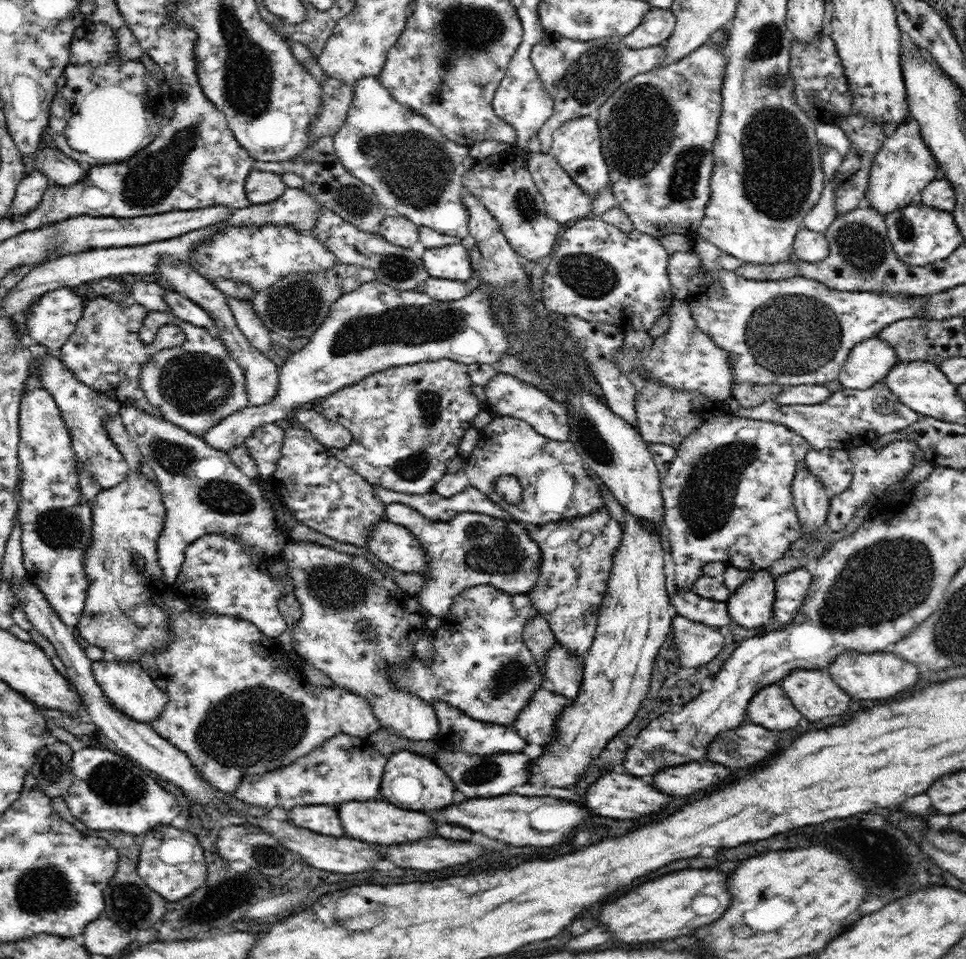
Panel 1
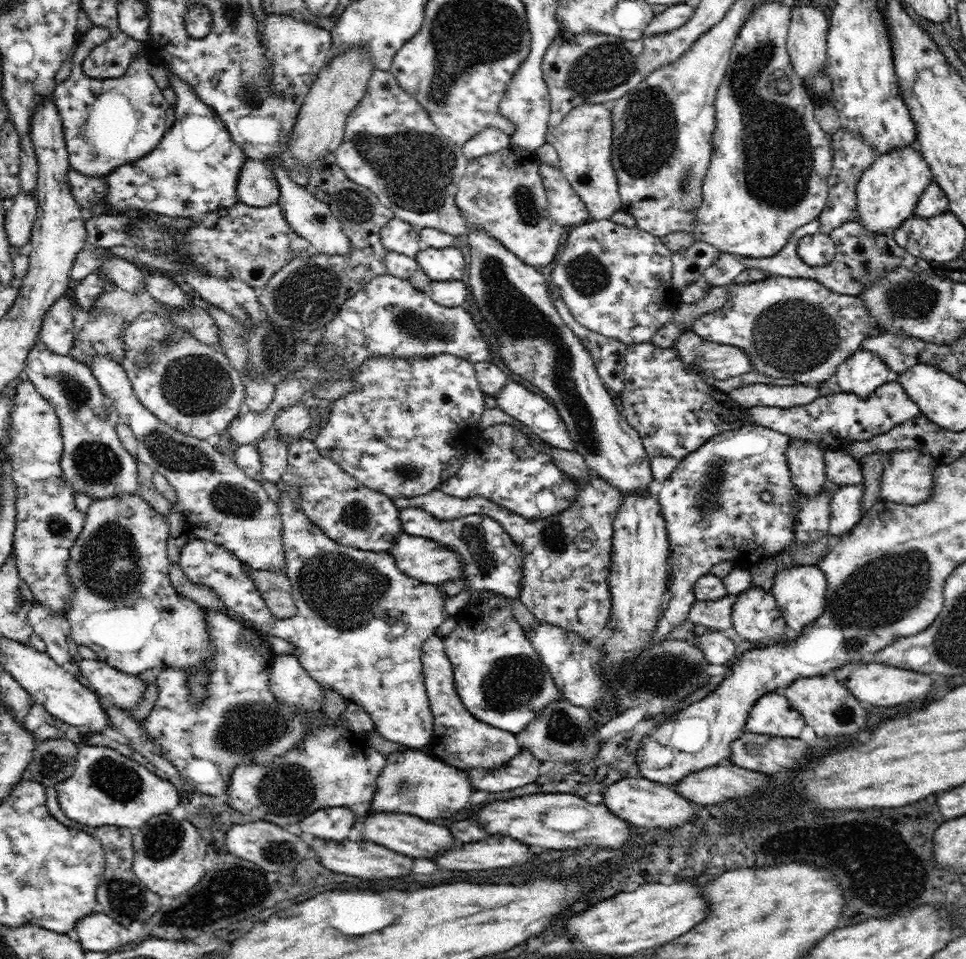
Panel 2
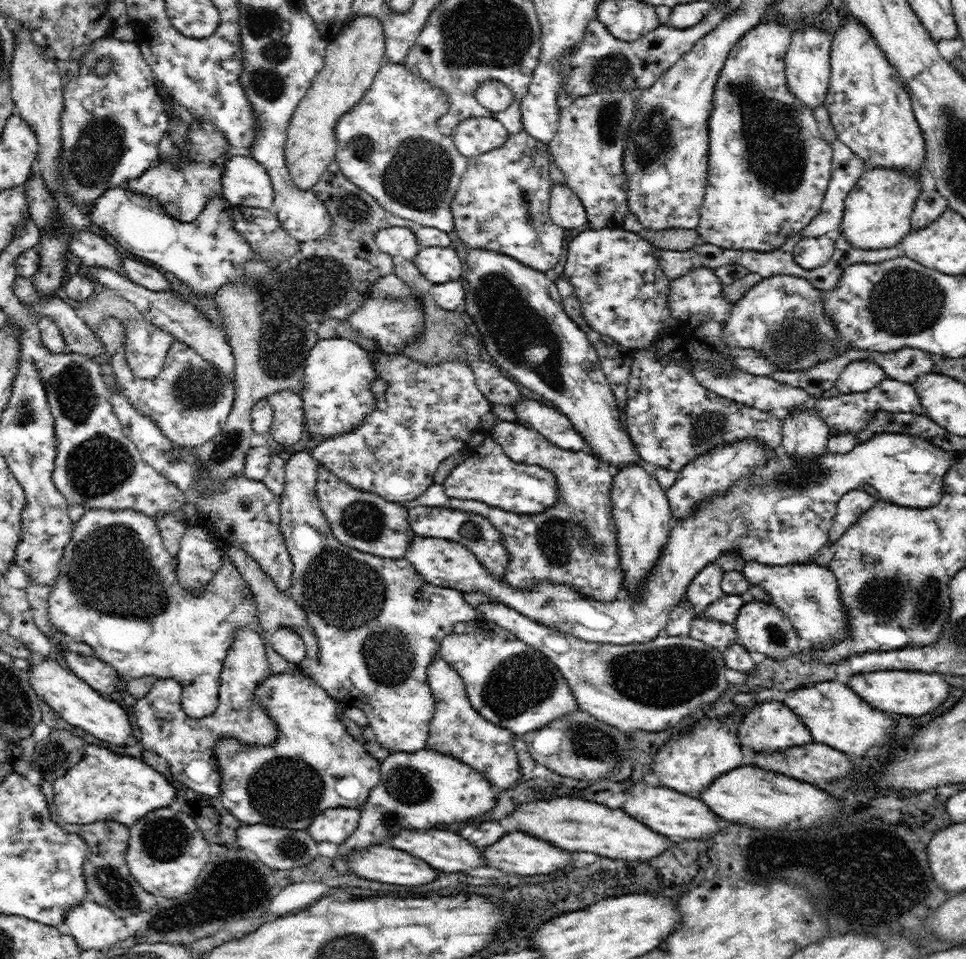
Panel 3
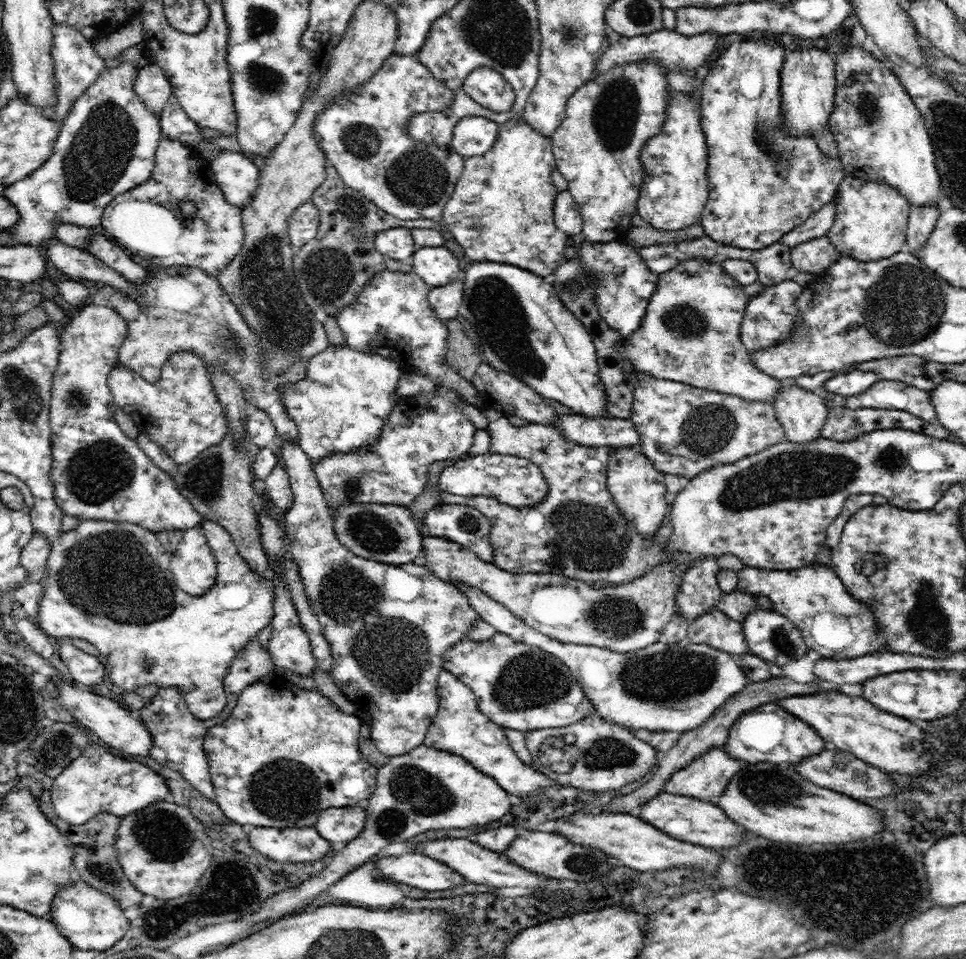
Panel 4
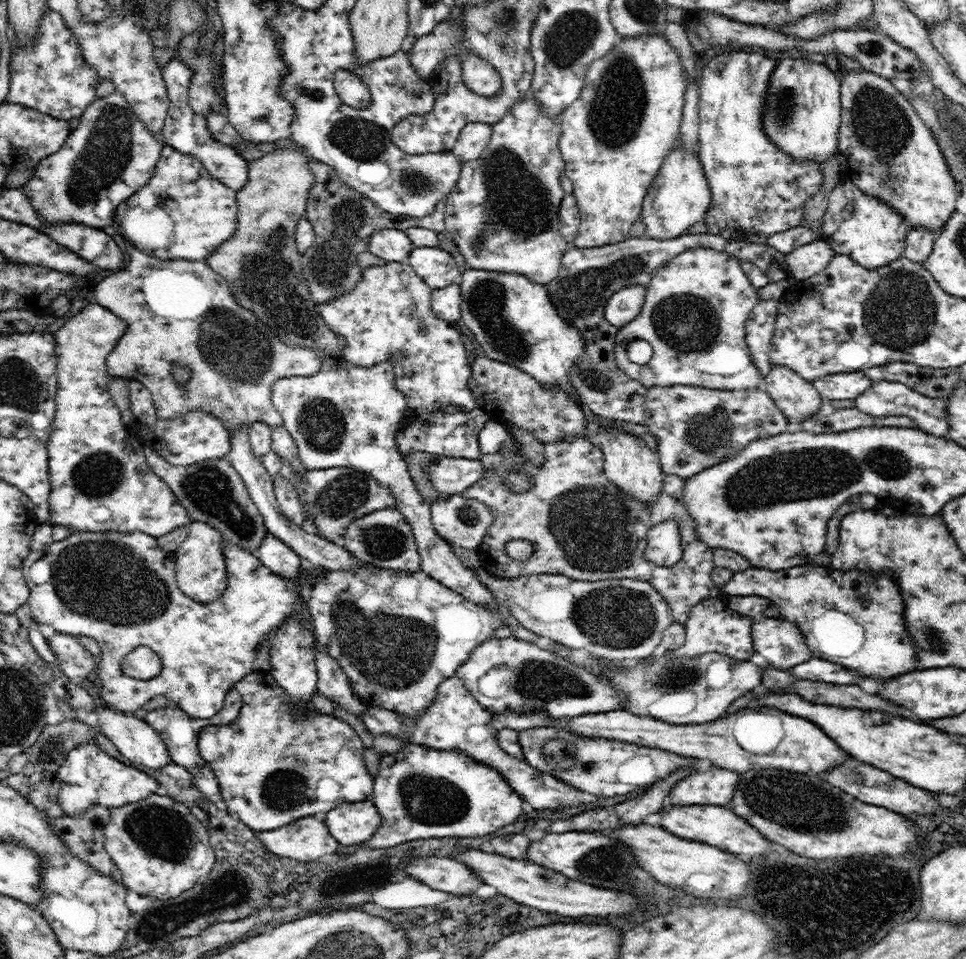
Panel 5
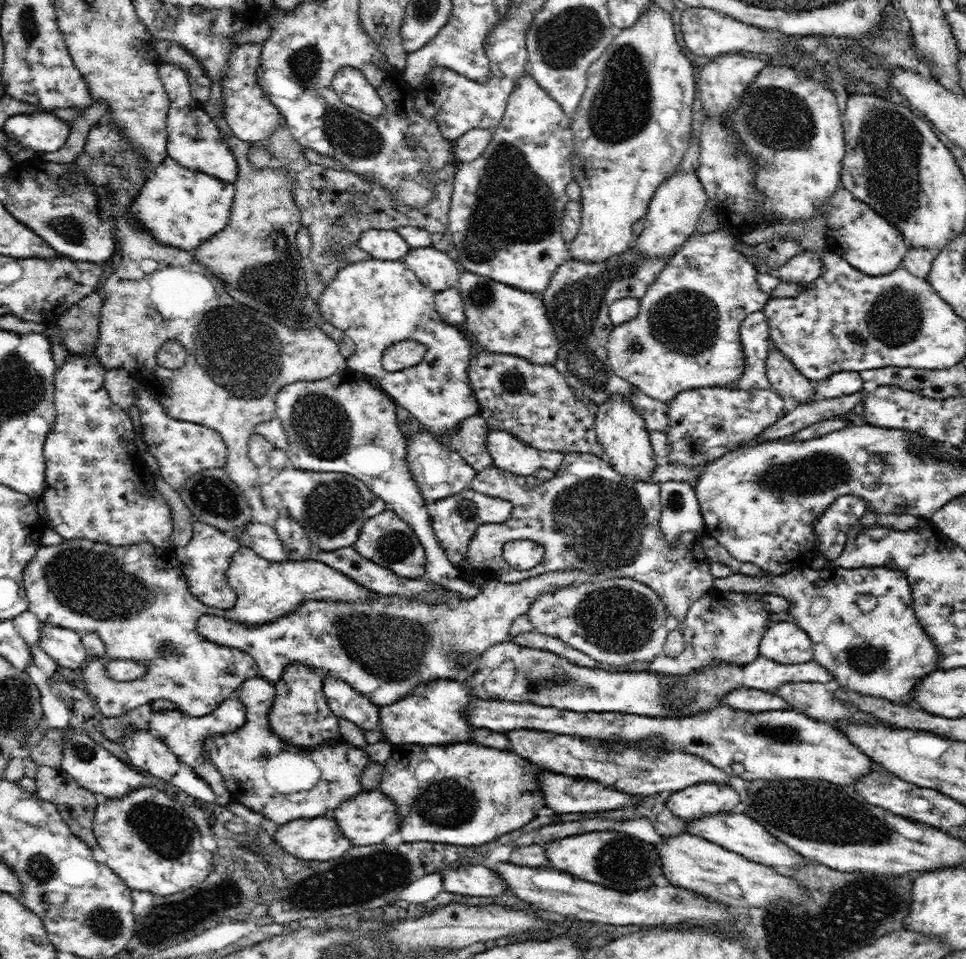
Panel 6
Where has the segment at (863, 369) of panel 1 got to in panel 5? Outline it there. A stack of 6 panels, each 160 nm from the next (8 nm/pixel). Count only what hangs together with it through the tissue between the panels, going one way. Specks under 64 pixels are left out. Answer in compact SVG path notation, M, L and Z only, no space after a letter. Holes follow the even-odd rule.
M837 372L813 381L815 389L825 401L828 400L854 400L864 390L870 388L870 380L862 372Z

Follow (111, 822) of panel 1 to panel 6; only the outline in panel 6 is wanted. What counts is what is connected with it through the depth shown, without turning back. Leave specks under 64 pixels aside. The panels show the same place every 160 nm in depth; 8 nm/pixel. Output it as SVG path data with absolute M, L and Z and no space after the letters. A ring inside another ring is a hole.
M72 725L65 732L61 767L78 785L98 794L99 798L122 798L133 790L144 787L144 775L132 764L122 762L122 759L101 746L90 735L74 729Z

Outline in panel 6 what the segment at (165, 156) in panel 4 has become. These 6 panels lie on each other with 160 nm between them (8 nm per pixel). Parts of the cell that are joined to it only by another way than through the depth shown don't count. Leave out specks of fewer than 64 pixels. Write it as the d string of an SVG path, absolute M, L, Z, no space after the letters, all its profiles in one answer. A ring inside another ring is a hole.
M167 155L145 180L128 213L134 225L154 235L163 245L194 252L202 241L213 237L229 221L235 186L198 170L180 166Z

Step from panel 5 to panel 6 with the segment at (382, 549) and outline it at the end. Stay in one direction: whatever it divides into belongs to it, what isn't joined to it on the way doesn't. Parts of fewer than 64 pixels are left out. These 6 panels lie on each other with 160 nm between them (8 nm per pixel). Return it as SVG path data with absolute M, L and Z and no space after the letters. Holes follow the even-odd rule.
M384 509L381 513L366 520L360 528L360 535L354 548L364 558L389 568L398 576L415 579L425 574L426 553L424 547L414 529L393 510Z

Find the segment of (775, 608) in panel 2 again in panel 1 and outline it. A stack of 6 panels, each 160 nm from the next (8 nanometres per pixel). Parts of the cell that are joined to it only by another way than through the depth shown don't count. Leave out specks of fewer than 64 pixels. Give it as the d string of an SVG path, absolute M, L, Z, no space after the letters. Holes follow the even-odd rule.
M766 568L754 571L727 600L731 620L744 628L762 628L772 617L775 598L775 578Z

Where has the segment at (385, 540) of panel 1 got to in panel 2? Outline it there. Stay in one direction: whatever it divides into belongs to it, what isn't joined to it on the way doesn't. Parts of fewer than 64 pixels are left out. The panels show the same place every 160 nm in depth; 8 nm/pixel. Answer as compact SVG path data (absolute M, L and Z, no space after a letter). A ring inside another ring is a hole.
M402 531L388 552L398 570L426 584L442 584L462 576L460 555L428 538Z

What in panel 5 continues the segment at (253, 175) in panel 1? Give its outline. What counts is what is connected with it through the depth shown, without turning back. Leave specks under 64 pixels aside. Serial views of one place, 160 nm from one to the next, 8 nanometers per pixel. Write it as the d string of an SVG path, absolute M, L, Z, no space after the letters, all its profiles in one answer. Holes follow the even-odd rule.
M171 58L169 61L162 66L163 79L170 99L164 128L162 128L162 135L164 135L162 141L182 154L191 154L209 170L214 178L237 192L246 184L248 178L247 160L230 144L214 139L208 128L206 117L194 113L194 109L188 104L188 86L190 86L193 71L178 60Z

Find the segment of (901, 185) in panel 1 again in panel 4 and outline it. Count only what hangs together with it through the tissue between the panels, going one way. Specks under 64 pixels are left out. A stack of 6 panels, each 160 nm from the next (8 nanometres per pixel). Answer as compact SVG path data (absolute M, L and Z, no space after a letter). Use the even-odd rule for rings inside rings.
M845 176L833 201L835 219L827 232L830 242L841 254L862 262L890 258L907 242L907 222L912 209L906 196L885 182L870 182Z

